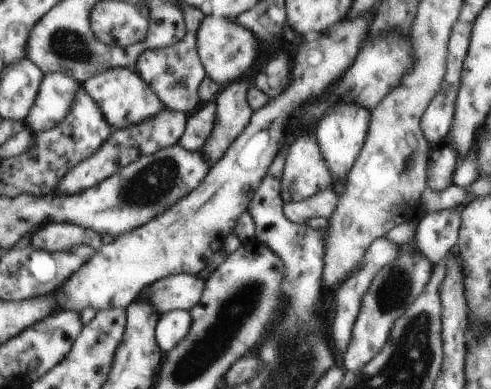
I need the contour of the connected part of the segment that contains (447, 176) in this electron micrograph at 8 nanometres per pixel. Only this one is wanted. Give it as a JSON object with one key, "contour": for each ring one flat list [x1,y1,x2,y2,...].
{"contour":[[448,136,442,143,430,144,427,163,427,188,434,191,444,191,453,185,453,175,458,167,459,153,450,144]]}

